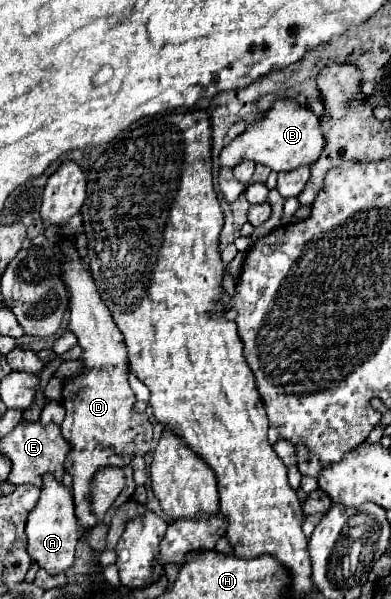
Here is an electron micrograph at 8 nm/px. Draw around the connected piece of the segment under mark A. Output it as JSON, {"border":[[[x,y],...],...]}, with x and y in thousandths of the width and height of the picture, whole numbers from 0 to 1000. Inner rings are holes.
{"border":[[[118,796],[118,806],[107,810],[102,833],[92,846],[77,853],[66,870],[66,896],[72,896],[72,923],[82,937],[97,940],[97,947],[118,950],[128,960],[164,957],[189,943],[189,920],[199,907],[199,870],[189,860],[189,836],[184,823],[148,806],[143,800]]]}

